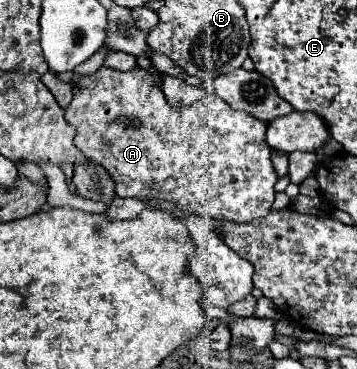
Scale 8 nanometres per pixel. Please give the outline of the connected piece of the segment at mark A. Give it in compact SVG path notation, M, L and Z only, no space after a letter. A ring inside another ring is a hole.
M101 68L91 76L64 72L58 77L73 86L73 100L65 110L65 118L77 130L75 146L109 172L117 196L163 198L189 208L193 214L211 216L215 220L251 222L269 214L279 176L271 164L271 148L265 142L265 122L259 122L251 114L231 110L229 104L213 92L207 92L191 106L173 108L157 86L159 76L143 68L127 72Z

